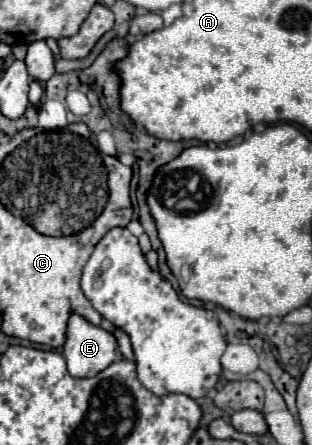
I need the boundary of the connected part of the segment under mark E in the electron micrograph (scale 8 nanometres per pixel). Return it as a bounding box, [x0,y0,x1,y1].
[62,316,118,378]

